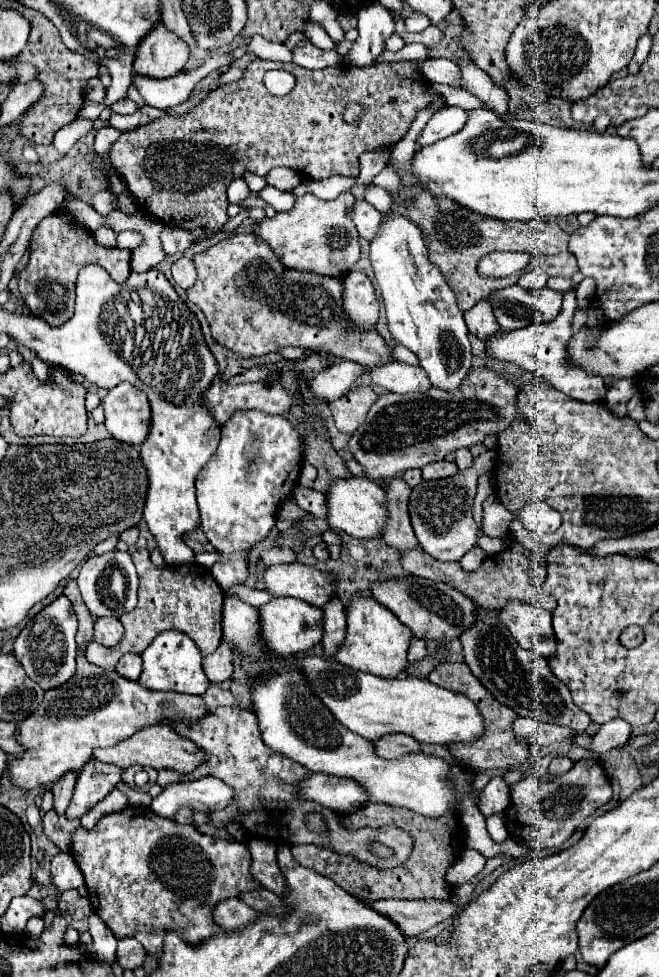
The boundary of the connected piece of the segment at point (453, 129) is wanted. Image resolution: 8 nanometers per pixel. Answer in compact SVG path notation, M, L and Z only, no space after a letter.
M448 107L438 111L428 125L422 131L422 137L418 135L418 143L420 145L432 145L448 135L458 133L466 123L466 111L464 109L456 109L456 107Z

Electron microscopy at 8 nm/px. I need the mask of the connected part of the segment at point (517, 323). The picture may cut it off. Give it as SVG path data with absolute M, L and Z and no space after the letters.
M520 285L500 289L498 293L494 293L490 301L498 325L504 331L554 321L562 309L562 301L566 295L562 291L554 291L548 287L540 291L528 291L522 289Z

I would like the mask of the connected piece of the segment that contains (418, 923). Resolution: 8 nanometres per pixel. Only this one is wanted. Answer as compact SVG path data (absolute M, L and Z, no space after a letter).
M454 893L452 897L448 897L448 901L400 901L400 899L382 899L382 901L366 901L372 909L376 909L378 913L390 917L400 929L404 935L408 937L414 937L414 935L420 935L428 929L432 929L434 925L442 923L442 921L448 921L452 915L456 915L460 911L460 905L454 901Z

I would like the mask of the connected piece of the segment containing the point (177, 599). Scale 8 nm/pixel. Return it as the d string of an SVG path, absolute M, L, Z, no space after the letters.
M136 549L132 553L132 561L136 565L140 587L138 587L138 605L132 613L124 613L120 617L124 625L124 637L120 645L108 649L104 645L98 645L92 641L88 645L86 657L90 663L102 667L102 669L114 669L120 657L128 653L142 653L152 639L164 631L164 629L176 629L184 631L192 641L200 647L204 655L210 655L222 641L222 603L224 593L220 585L216 585L216 579L212 577L210 569L192 563L192 565L172 565L158 569L150 561L150 553L146 549Z

